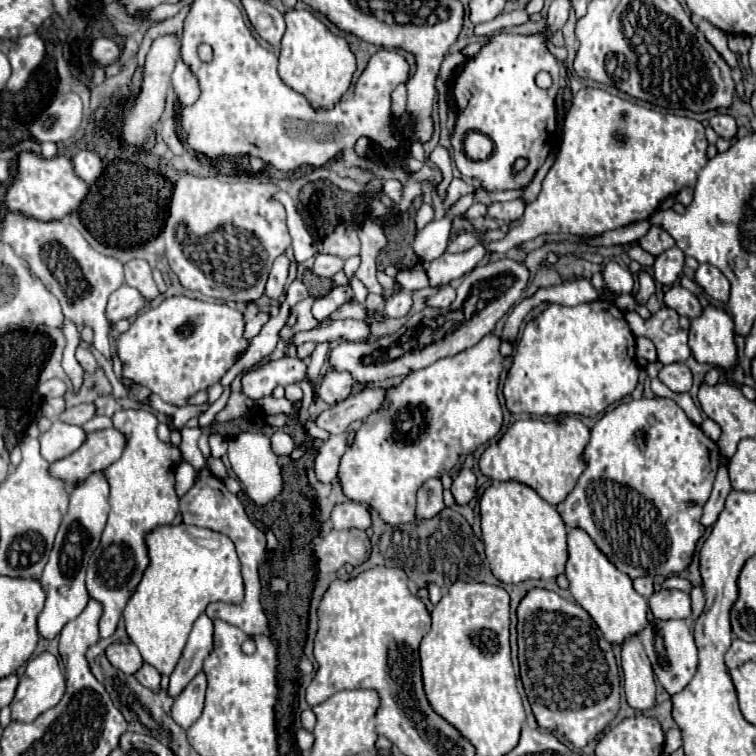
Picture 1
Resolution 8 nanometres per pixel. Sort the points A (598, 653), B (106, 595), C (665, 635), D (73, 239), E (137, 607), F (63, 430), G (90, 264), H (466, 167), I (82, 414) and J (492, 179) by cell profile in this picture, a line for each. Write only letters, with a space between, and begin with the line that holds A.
A
B
C
D G
E
F
H J
I

